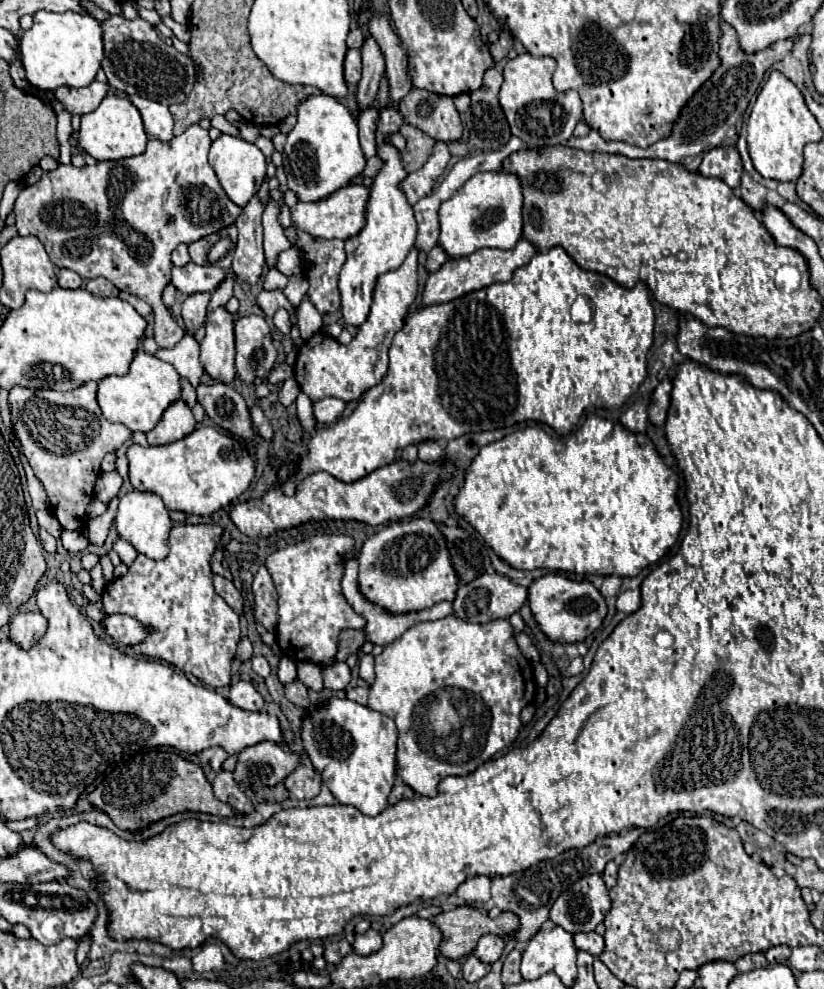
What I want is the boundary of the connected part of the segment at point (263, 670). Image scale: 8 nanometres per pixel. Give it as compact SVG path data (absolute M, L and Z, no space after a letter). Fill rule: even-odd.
M252 657L252 669L254 669L256 675L260 675L264 679L270 675L270 665L264 657Z

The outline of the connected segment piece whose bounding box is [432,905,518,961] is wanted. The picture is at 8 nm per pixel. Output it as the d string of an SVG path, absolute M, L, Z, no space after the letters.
M462 905L462 907L456 907L456 909L450 909L450 911L442 911L438 913L432 923L440 929L442 933L442 941L440 941L440 955L446 957L446 959L462 959L466 955L470 955L474 949L476 949L476 943L482 935L486 933L496 933L496 935L502 935L502 937L508 937L512 931L518 929L518 917L512 915L512 913L500 913L500 917L496 919L490 919L486 913L470 907L470 905Z

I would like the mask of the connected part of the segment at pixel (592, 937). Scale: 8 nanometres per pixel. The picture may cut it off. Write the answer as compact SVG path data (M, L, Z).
M594 931L592 933L576 933L574 935L574 945L576 945L576 949L586 951L594 957L598 957L604 951L604 939L600 935L596 935Z

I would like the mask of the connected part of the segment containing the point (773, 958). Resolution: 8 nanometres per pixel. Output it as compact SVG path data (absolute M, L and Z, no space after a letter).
M778 945L778 947L772 947L766 951L766 959L770 965L778 965L778 963L786 963L790 957L790 949L784 947L784 945Z

